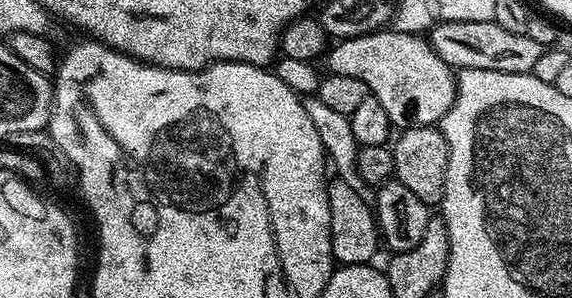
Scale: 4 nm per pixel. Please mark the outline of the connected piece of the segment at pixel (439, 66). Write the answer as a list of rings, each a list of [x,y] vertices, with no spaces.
[[[394,29],[372,31],[363,37],[334,42],[328,48],[328,59],[332,74],[359,77],[367,85],[369,94],[383,105],[394,128],[440,124],[441,118],[453,108],[457,96],[454,68],[448,67],[443,57],[433,51],[428,38],[420,34]]]

